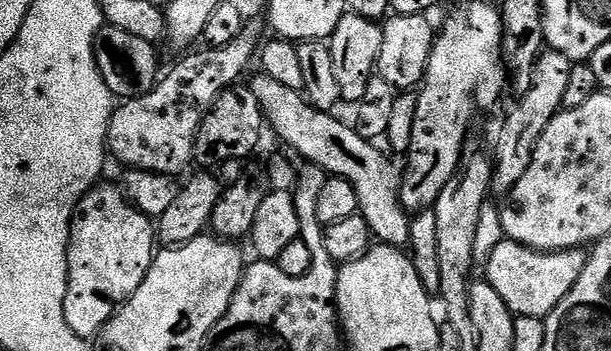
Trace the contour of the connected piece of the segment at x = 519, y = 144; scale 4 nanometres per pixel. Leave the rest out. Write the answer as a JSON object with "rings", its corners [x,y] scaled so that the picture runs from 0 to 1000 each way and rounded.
{"rings":[[[890,140],[876,177],[876,202],[869,219],[866,262],[859,262],[856,279],[848,282],[843,305],[830,325],[823,362],[817,370],[817,396],[810,405],[810,439],[807,436],[807,481],[804,487],[804,541],[828,556],[859,501],[866,467],[872,456],[872,433],[885,376],[905,342],[905,330],[921,311],[921,276],[931,251],[931,205],[938,182],[925,160],[918,160],[910,142]]]}

